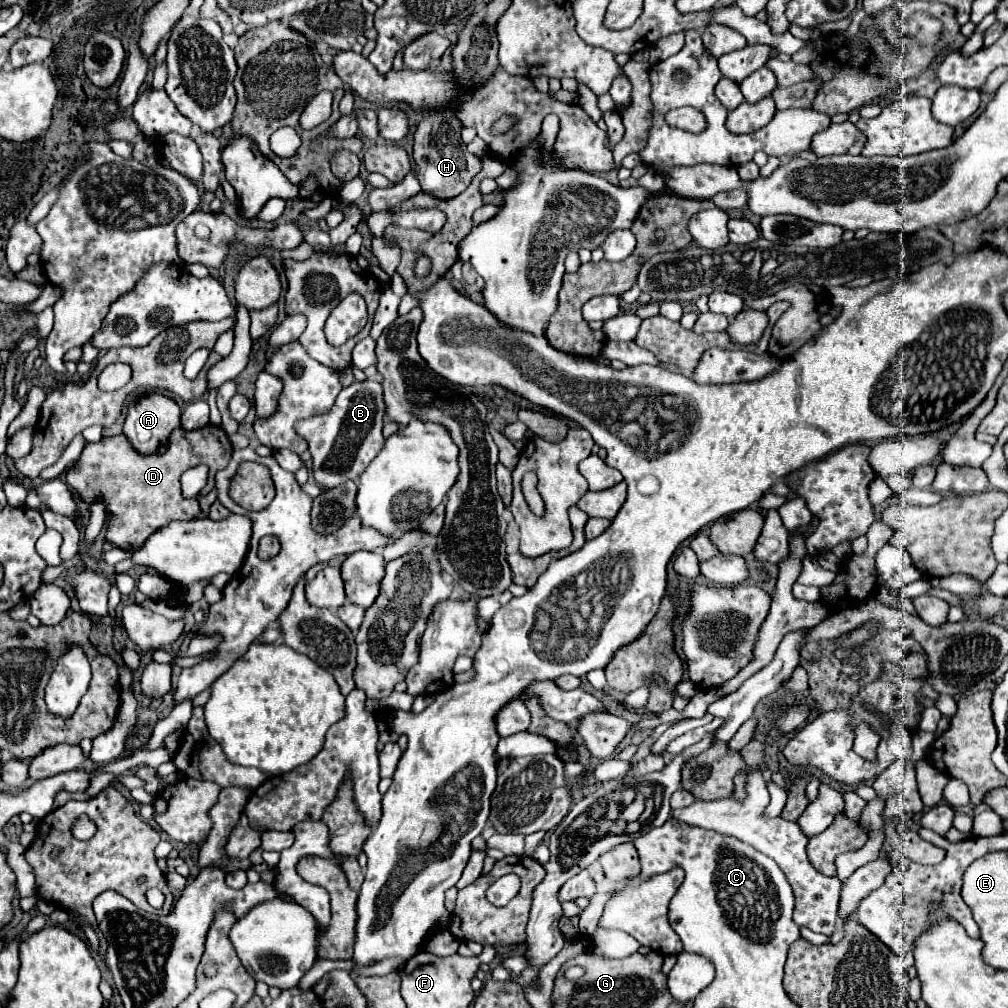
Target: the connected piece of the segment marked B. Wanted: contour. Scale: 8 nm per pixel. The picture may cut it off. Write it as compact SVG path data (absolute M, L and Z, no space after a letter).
M373 380L353 382L349 388L343 388L337 396L333 408L325 414L315 414L311 418L299 420L295 432L307 440L309 452L313 456L313 478L319 488L331 490L345 484L347 480L357 480L365 466L381 452L385 424L385 400L383 386Z

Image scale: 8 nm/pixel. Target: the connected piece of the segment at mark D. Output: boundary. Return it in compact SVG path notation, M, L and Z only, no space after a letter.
M205 426L205 428L199 428L199 430L191 430L191 432L187 432L183 428L177 428L177 430L171 432L169 442L161 452L143 454L143 456L131 446L131 442L123 434L117 434L117 436L101 438L95 444L87 444L85 450L81 452L79 460L67 470L67 482L75 492L79 492L81 500L85 500L85 502L93 502L95 498L105 500L107 510L113 514L113 520L107 528L107 540L111 544L115 544L117 548L135 552L137 548L141 548L147 542L147 538L153 532L157 532L165 524L175 522L175 520L193 520L201 514L199 500L197 498L185 498L181 494L179 478L185 470L193 468L193 466L199 466L199 464L207 464L209 466L209 484L201 490L201 496L205 496L215 486L215 474L229 464L231 452L233 452L233 446L229 442L229 436L219 426Z

